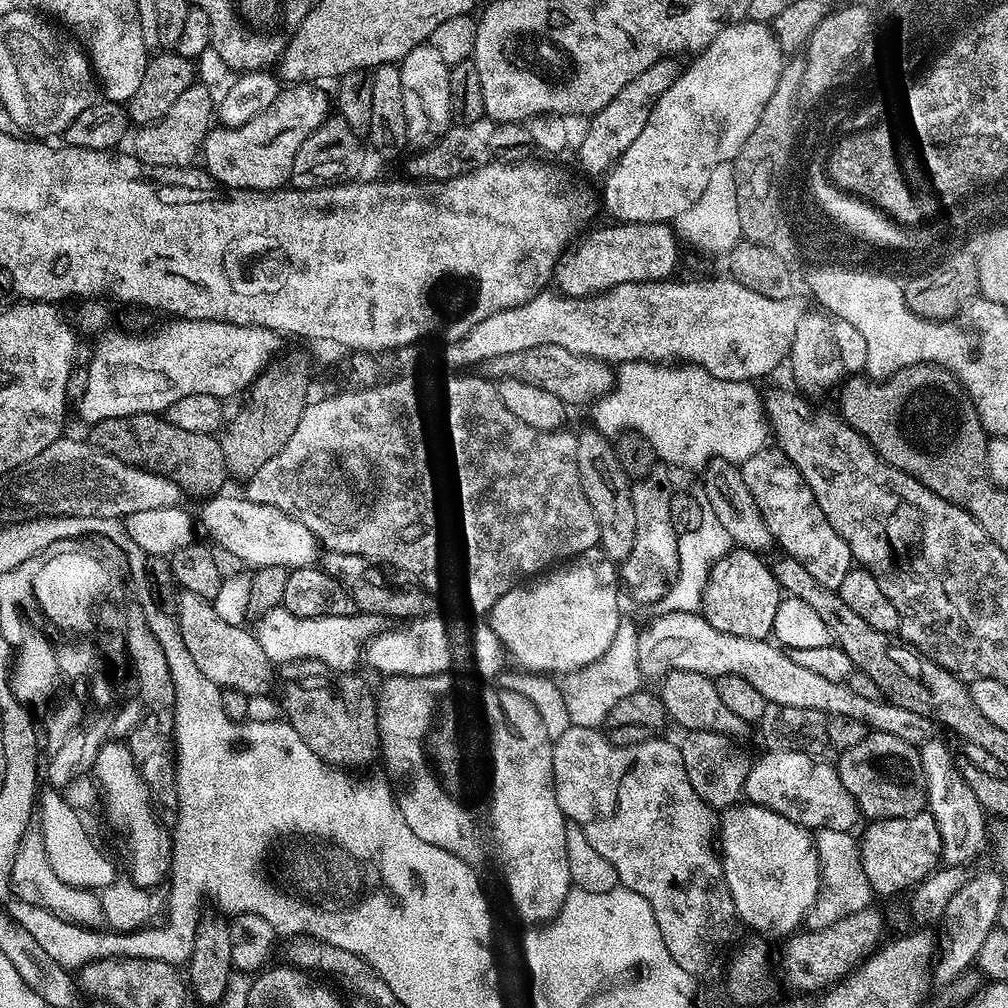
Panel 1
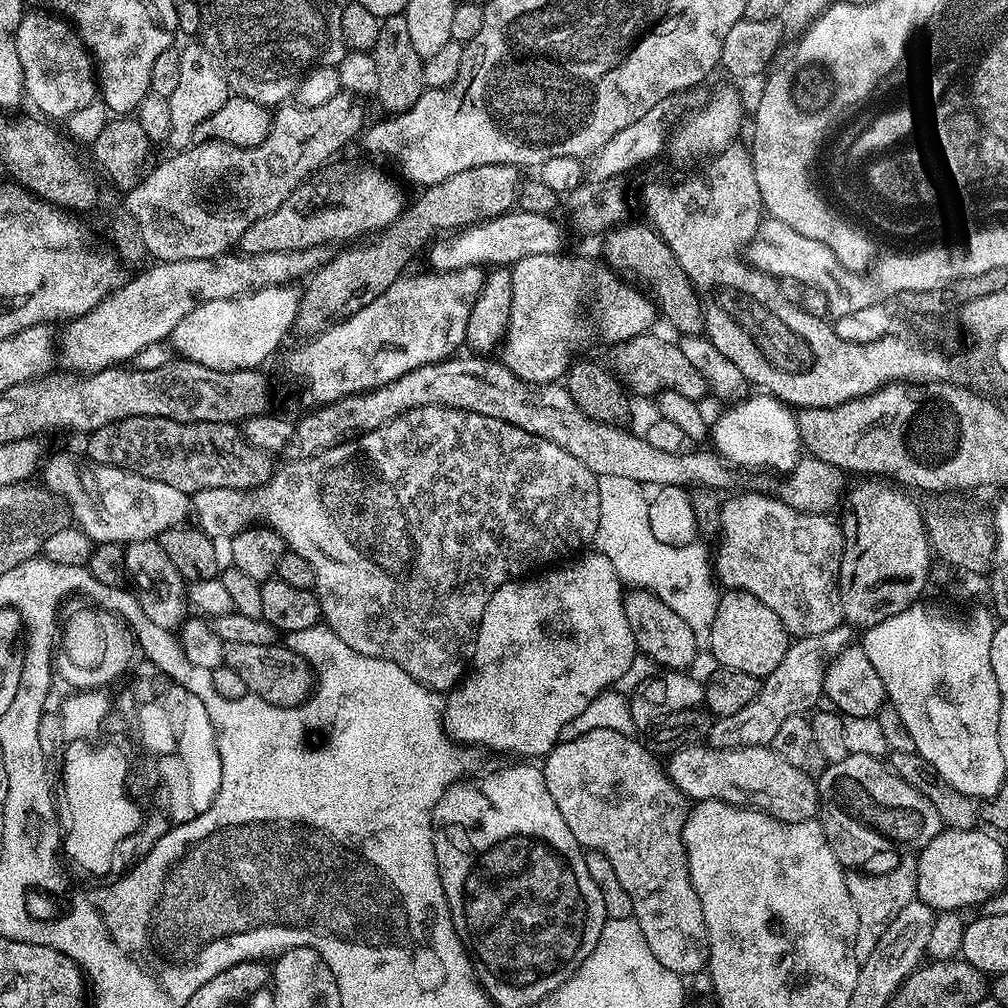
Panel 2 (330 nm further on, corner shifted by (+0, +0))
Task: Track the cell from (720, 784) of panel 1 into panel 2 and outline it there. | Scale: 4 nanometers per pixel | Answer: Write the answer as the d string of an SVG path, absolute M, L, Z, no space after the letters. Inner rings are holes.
M841 626L834 630L826 630L826 634L814 634L793 639L789 643L786 654L769 676L763 677L758 698L738 710L738 714L719 717L713 723L710 737L711 747L741 748L742 746L771 745L774 733L786 722L786 718L803 716L811 713L816 704L824 696L824 679L828 667L838 654L849 648L853 643L853 629Z

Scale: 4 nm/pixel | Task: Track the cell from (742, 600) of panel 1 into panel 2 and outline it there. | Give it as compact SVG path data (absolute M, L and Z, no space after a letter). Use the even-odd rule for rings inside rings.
M728 590L717 599L716 613L706 643L712 647L712 656L719 667L742 670L742 674L763 678L771 674L778 662L782 662L790 637L778 614L774 614L766 602L758 602L754 594Z

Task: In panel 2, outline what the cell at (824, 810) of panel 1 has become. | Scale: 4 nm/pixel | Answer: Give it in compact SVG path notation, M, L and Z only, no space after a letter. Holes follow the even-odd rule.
M707 743L692 744L671 753L667 760L668 776L689 801L721 800L751 806L791 824L811 820L819 813L822 801L816 780L790 766L771 746L714 748Z

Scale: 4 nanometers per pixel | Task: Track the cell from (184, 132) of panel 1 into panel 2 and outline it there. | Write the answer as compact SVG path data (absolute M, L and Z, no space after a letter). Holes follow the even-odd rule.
M188 42L185 44L188 45L179 49L178 87L175 88L174 94L167 96L170 108L170 132L166 144L167 147L172 147L172 150L183 150L189 147L196 140L198 126L202 126L202 122L206 122L206 118L210 118L210 114L214 114L214 110L220 110L224 103L228 101L230 95L228 76L220 71L220 66L216 63L216 59L204 48L203 43Z

